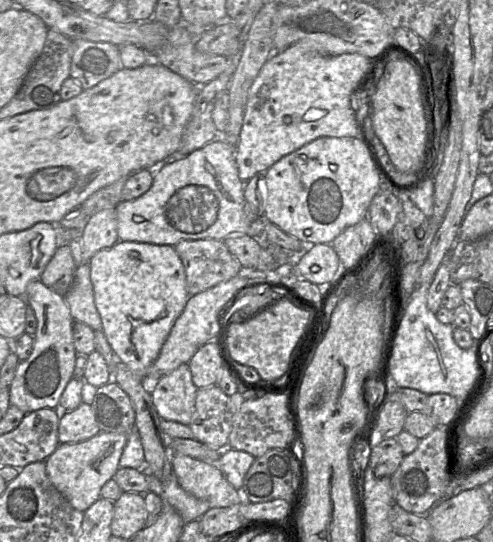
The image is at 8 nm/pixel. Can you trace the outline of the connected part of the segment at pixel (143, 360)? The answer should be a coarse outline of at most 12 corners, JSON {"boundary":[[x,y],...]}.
{"boundary":[[170,245],[88,264],[102,331],[143,380],[189,298]]}

